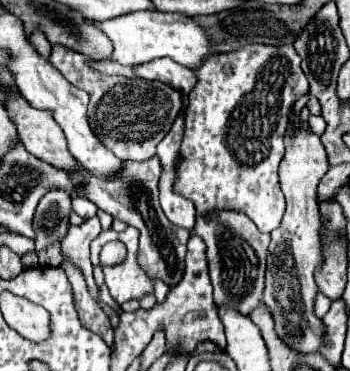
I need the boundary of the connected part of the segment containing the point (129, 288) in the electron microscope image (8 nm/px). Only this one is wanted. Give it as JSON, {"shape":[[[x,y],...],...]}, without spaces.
{"shape":[[[127,228],[123,232],[115,230],[103,230],[93,242],[91,242],[91,262],[93,266],[99,266],[99,252],[107,244],[107,240],[121,240],[127,246],[127,258],[123,264],[117,266],[105,266],[105,284],[111,292],[111,296],[123,304],[127,300],[139,300],[143,294],[153,292],[153,284],[149,276],[139,268],[137,264],[137,248],[139,248],[139,230]]]}

